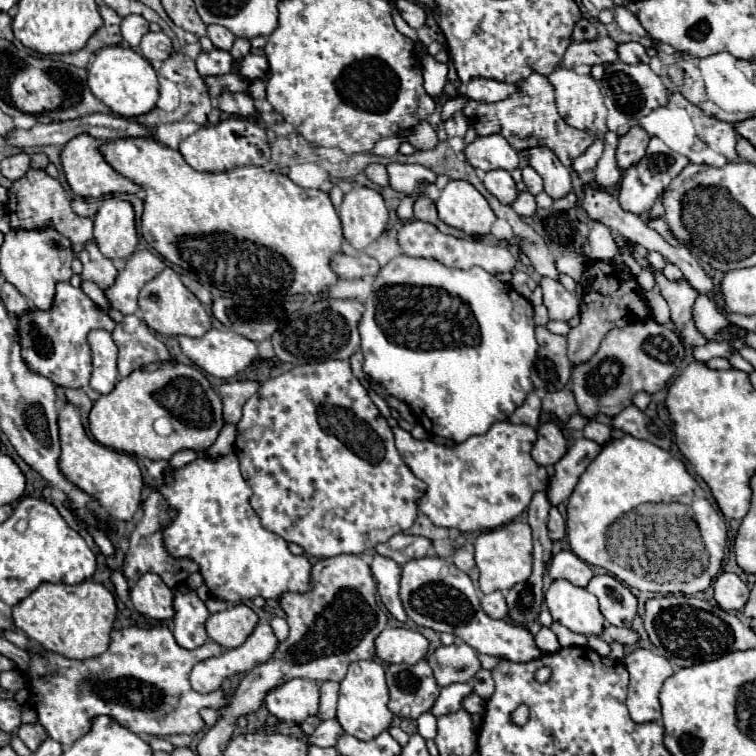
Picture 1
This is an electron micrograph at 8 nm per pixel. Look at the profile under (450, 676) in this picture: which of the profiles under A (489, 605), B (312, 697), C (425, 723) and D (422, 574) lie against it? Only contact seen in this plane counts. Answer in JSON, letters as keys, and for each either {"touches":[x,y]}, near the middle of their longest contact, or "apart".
{"A":"apart","B":"apart","C":"apart","D":{"touches":[469,645]}}

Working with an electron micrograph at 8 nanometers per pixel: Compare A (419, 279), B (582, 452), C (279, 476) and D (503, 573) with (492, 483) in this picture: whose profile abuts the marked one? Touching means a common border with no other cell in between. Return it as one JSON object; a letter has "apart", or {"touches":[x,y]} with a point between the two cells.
{"A":{"touches":[482,433]},"B":{"touches":[548,479]},"C":{"touches":[410,468]},"D":{"touches":[499,525]}}

